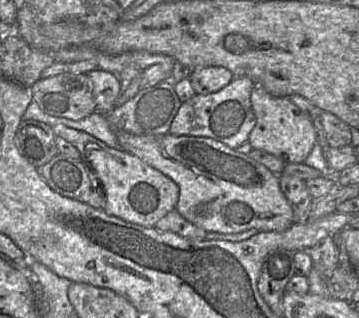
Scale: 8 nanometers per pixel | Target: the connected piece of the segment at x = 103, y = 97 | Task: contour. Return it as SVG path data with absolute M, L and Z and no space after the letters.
M94 70L86 74L92 81L96 112L108 114L115 108L121 84L111 72Z

